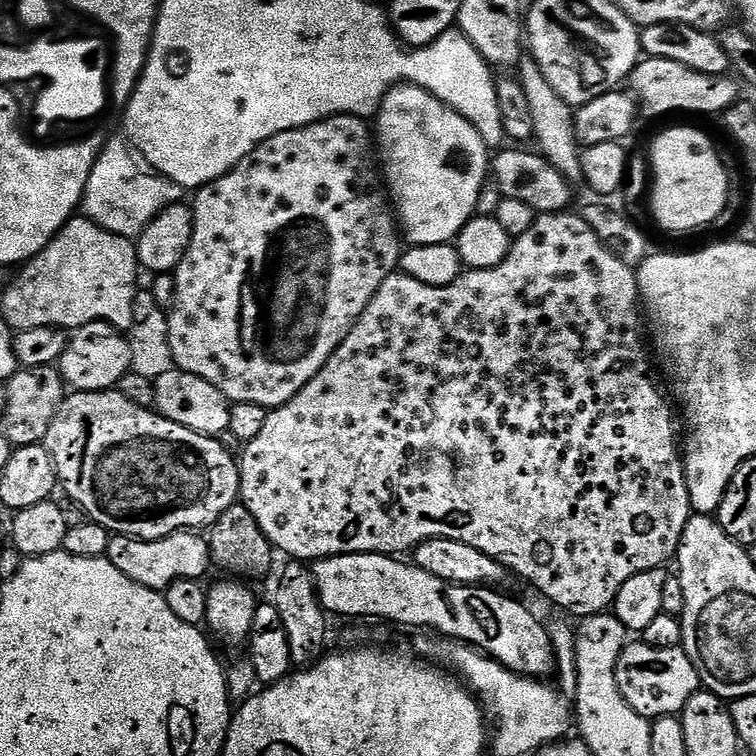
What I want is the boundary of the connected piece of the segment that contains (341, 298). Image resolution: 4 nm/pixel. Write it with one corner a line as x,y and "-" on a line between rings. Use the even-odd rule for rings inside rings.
331,116
329,120
319,120
317,124
311,124
305,128
295,128
289,132
278,134
274,138
262,142
243,162
237,164
225,176
220,176
218,179
212,181
212,183
205,184
203,188
195,193
196,204
194,203
194,207
192,208
192,241
188,247
188,253
184,255
182,262
174,273
174,283
179,287
179,307
177,307
175,319
172,320
172,324
169,326
169,351
171,352
172,363
179,371
189,372
206,382
210,382
214,386
218,386
218,390
222,390
222,394
227,396
229,401
238,404
261,404
263,408
275,410
283,404
289,404
324,369
326,362
336,353
340,343
348,337
352,327
356,325
357,318
364,313
366,306
382,286
382,282
386,282
386,278
397,271
402,255
402,247
400,248
402,236
398,231
398,220
394,215
394,208
390,203
390,196
386,191
385,181
382,179
382,168
378,163
377,149
374,147
374,136
370,131
369,125
367,128
364,124
367,123
359,116

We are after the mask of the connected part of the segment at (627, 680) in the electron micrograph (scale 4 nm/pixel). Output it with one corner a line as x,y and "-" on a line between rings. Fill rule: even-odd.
643,642
625,643
616,662
616,681
622,698
650,722
659,716
675,716
683,712
688,699
702,688
698,670
683,647
655,648

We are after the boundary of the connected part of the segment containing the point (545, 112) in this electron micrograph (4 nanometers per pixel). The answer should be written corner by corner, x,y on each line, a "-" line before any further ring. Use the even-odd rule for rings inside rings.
530,54
525,55
518,65
520,72
520,88
524,91
524,100
528,103
528,116
532,119
532,132
540,143
539,151
551,167
556,168
561,176
569,182
579,181
580,154
582,145
576,139
576,118
573,105
568,104
556,93
554,86
546,82
546,74
538,66
538,62

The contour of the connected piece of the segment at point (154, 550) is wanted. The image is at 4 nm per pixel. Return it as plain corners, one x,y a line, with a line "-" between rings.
192,530
175,532
160,540
138,540
130,536
113,535
108,542
106,559
134,582
157,590
167,590
176,580
200,580
207,574
208,568
213,567
207,539

